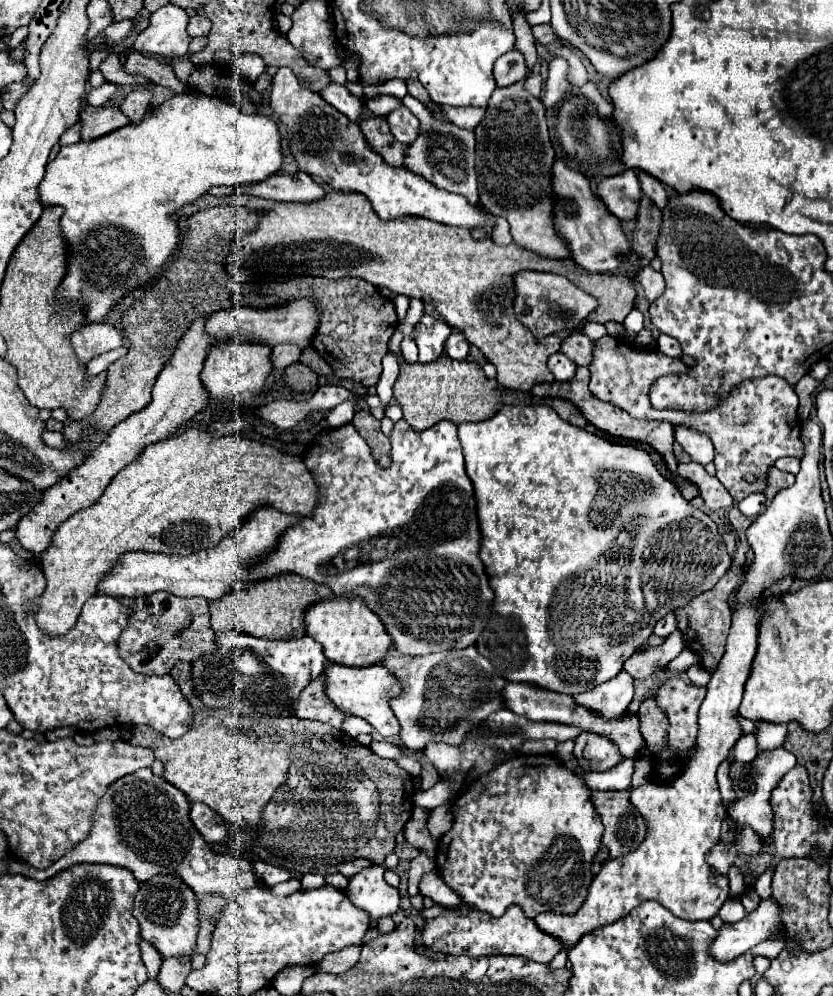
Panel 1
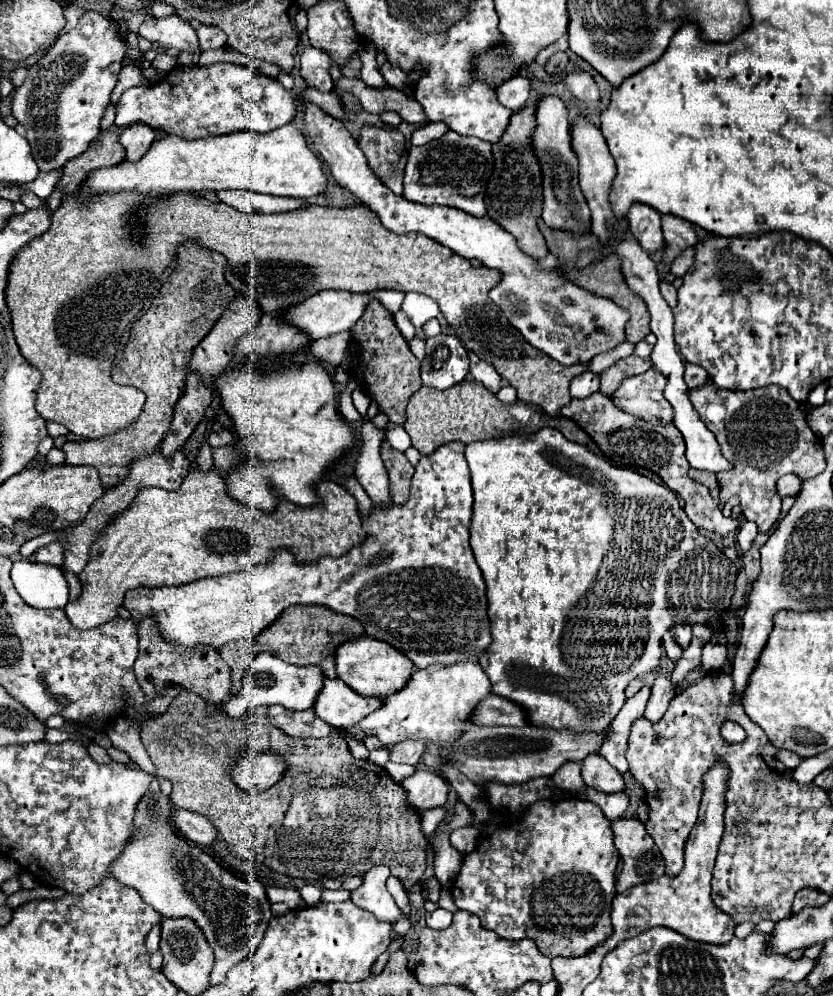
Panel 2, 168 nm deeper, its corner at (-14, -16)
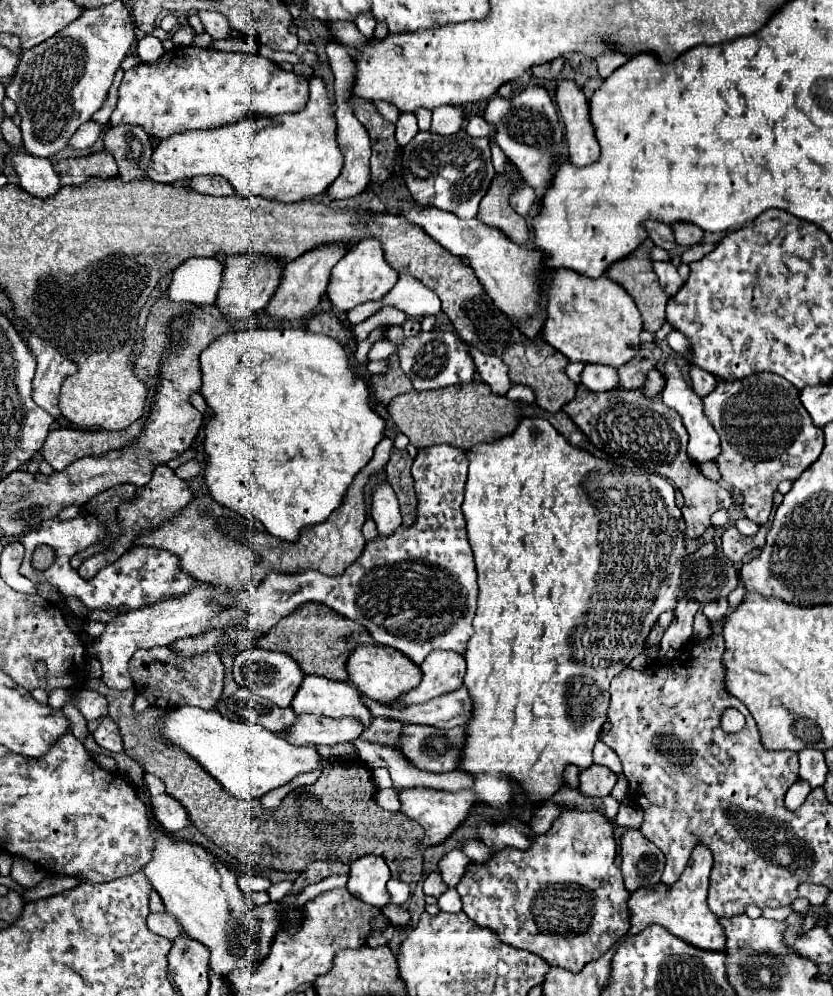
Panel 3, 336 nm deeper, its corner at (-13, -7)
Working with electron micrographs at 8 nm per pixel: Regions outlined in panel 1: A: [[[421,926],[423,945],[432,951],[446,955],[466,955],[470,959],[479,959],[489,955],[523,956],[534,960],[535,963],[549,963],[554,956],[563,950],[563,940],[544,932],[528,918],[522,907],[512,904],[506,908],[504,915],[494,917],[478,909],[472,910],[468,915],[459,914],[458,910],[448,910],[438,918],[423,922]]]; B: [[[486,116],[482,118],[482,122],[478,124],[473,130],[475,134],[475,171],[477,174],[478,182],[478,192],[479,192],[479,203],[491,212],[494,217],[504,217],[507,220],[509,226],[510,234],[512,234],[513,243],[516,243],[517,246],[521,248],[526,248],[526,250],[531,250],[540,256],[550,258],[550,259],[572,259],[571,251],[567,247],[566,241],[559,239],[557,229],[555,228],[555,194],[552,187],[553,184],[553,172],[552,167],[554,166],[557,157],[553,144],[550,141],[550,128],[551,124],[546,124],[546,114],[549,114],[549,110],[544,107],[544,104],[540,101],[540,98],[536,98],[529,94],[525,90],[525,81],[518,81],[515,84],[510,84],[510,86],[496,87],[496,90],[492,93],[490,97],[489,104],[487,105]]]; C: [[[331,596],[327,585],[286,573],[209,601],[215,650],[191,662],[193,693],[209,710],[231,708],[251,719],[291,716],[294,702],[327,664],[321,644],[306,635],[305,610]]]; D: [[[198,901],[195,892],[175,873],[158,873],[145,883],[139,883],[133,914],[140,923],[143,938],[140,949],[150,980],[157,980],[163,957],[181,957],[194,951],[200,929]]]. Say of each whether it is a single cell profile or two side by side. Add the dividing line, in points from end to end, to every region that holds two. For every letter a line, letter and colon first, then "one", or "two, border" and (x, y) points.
A: one
B: one
C: two, border (215, 633), (234, 629), (268, 639), (305, 635)
D: two, border (143, 939), (153, 947), (162, 957)

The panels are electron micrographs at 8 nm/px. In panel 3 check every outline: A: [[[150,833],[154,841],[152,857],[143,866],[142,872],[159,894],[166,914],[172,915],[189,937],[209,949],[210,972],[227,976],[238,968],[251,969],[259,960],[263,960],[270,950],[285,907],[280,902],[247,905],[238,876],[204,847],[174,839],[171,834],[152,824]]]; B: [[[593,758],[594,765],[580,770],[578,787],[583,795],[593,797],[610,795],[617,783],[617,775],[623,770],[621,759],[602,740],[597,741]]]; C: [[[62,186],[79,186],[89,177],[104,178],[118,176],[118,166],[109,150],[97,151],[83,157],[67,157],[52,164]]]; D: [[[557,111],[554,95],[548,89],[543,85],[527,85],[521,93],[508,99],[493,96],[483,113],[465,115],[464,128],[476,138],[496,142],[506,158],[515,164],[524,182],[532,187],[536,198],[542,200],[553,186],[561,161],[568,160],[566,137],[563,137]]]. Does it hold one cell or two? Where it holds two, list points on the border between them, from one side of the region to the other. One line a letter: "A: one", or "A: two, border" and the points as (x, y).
A: one
B: two, border (594, 764), (604, 764), (616, 775)
C: one
D: two, border (483, 113), (482, 115), (495, 128), (492, 139)

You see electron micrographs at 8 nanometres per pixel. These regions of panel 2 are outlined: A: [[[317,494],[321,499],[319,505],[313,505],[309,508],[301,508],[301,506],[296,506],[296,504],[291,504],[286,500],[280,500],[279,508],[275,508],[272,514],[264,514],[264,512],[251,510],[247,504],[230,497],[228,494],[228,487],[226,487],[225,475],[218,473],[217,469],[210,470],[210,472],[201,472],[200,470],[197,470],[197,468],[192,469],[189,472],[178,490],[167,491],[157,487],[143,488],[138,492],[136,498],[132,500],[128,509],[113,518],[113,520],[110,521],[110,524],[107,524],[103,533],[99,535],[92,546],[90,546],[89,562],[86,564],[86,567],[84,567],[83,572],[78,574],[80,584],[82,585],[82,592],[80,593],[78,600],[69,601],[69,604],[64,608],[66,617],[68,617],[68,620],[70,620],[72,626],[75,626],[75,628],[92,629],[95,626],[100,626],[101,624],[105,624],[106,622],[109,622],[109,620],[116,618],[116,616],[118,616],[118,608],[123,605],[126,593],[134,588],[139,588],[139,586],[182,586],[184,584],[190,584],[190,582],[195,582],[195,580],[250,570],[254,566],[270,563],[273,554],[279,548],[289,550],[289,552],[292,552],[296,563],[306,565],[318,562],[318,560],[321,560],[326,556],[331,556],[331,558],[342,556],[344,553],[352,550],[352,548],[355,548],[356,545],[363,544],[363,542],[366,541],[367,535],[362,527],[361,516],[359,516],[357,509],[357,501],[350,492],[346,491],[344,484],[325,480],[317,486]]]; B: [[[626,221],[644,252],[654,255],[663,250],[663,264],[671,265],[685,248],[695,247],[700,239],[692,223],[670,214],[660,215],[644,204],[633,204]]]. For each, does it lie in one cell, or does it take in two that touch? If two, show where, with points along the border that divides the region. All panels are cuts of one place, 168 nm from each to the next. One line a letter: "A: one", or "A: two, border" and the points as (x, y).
A: one
B: two, border (661, 215), (660, 226), (664, 236), (664, 249)

